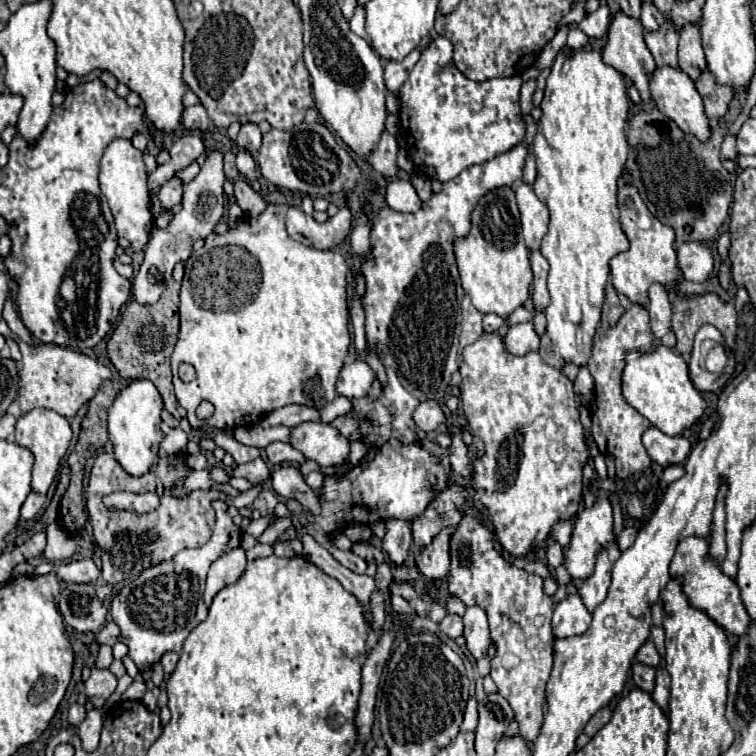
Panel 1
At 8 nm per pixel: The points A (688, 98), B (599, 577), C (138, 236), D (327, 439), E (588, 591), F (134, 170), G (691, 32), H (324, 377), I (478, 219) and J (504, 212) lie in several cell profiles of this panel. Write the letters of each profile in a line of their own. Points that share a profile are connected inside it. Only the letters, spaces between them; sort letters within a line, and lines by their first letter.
A
B E
C F
D
G
H
I J

